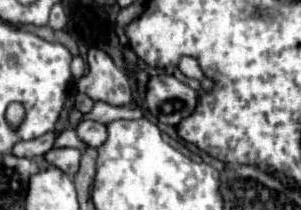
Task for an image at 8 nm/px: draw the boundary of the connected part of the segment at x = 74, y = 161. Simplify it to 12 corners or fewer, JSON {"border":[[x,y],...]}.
{"border":[[51,149],[45,153],[49,165],[69,177],[79,169],[79,149]]}

